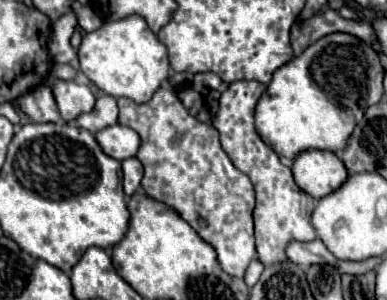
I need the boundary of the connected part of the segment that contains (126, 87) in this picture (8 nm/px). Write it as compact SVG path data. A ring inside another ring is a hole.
M128 16L122 20L106 22L96 32L90 32L82 38L78 48L80 70L98 86L104 94L114 98L126 96L136 104L148 102L154 92L168 80L170 62L164 44L148 28L146 20L140 16Z

